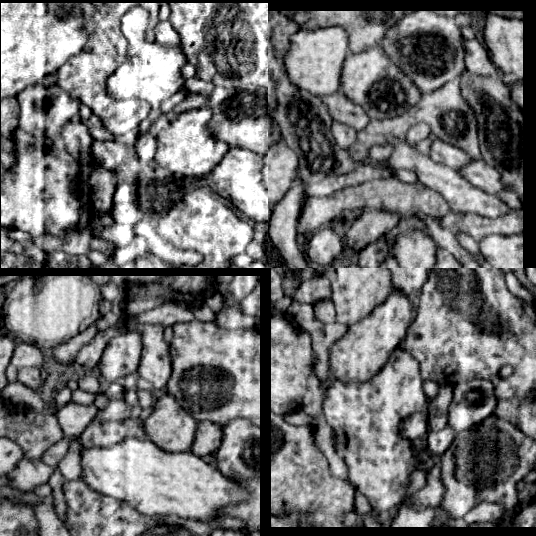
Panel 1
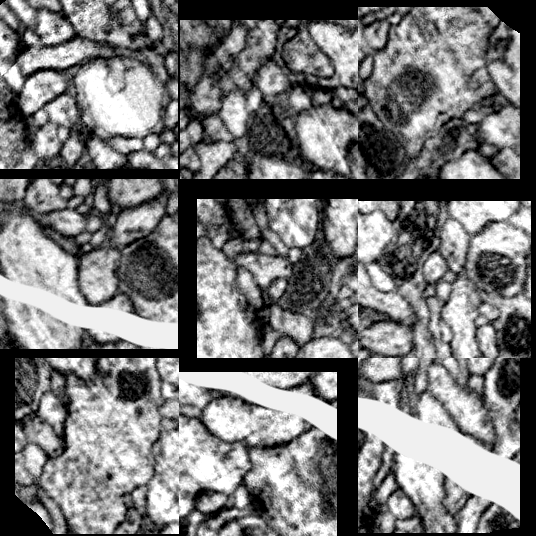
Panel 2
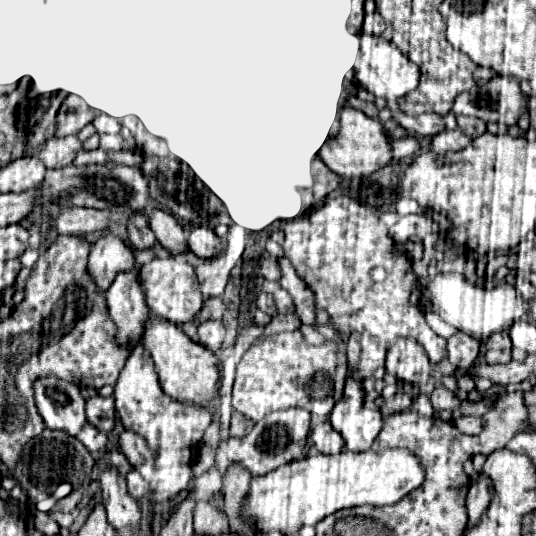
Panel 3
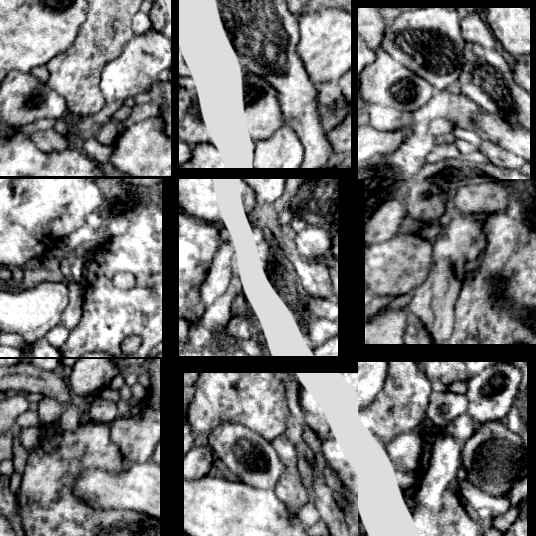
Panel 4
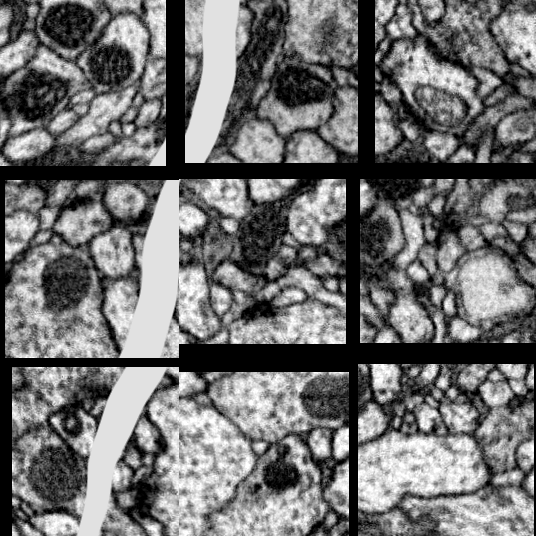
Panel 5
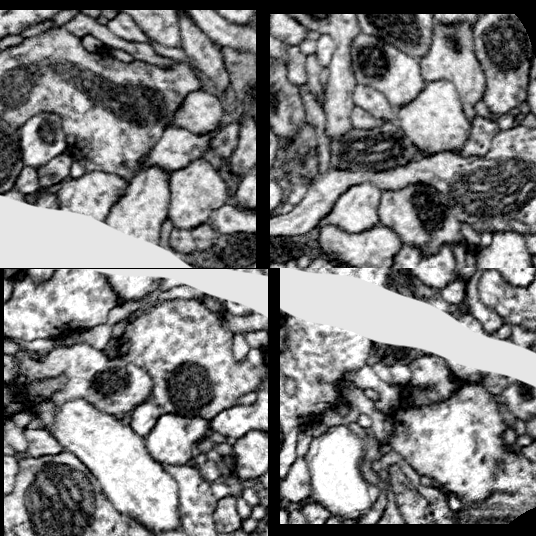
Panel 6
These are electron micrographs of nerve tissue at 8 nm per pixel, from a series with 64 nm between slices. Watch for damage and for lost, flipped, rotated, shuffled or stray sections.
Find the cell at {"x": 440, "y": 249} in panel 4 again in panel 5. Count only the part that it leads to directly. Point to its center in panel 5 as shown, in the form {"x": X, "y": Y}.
{"x": 78, "y": 224}

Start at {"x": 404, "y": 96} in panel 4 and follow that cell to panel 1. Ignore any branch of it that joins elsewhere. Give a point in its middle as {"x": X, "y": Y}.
{"x": 384, "y": 92}

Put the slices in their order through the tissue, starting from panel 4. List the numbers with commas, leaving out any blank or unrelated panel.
4, 3, 6, 1, 2, 5

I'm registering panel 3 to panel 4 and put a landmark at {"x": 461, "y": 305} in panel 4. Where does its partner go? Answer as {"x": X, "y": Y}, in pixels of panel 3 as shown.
{"x": 102, "y": 326}

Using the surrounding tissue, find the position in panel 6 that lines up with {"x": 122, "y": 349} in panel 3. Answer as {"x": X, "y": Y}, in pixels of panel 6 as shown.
{"x": 121, "y": 166}

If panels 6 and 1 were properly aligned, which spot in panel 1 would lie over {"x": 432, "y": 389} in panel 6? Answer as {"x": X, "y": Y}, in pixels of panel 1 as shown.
{"x": 92, "y": 186}

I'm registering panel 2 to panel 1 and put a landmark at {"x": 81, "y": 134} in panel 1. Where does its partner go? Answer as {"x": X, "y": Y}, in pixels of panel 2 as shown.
{"x": 269, "y": 34}

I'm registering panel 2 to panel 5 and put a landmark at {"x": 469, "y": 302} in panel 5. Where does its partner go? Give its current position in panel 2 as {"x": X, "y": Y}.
{"x": 125, "y": 124}

